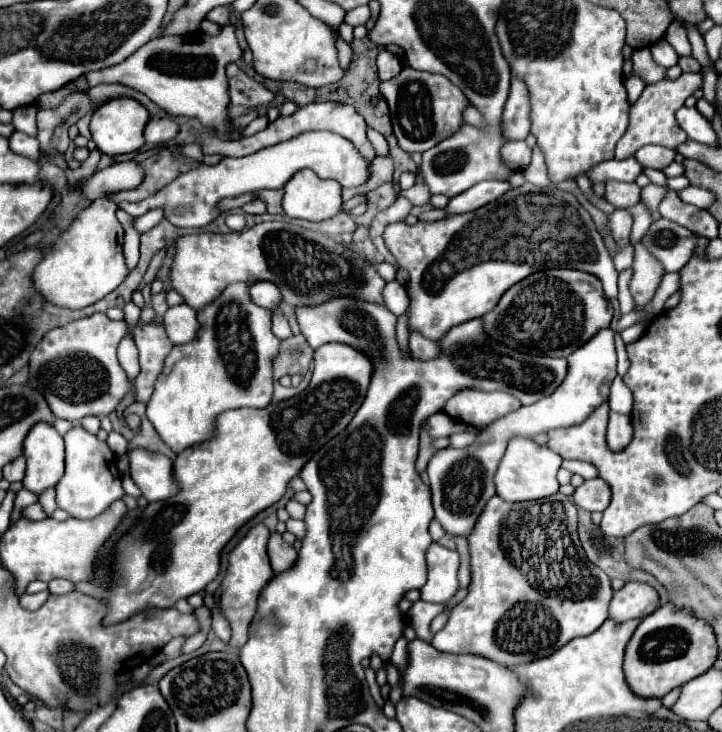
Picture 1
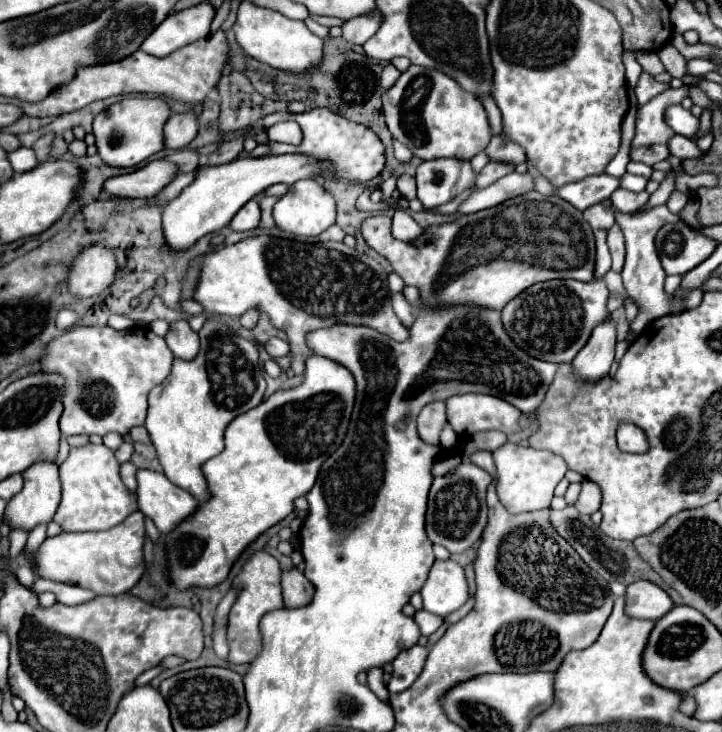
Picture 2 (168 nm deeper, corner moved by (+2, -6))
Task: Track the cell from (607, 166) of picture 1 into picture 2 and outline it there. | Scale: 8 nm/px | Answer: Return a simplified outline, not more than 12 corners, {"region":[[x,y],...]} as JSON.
{"region":[[586,177],[560,187],[560,199],[584,211],[620,187],[616,177]]}

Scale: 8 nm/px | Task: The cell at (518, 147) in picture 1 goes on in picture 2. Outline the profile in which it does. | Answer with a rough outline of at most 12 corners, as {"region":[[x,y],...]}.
{"region":[[488,163],[476,177],[476,189],[488,187],[514,167]]}

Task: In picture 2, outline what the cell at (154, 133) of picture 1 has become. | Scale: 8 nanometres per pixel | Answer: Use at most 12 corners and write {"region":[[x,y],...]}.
{"region":[[194,111],[164,127],[166,149],[184,149],[198,133]]}

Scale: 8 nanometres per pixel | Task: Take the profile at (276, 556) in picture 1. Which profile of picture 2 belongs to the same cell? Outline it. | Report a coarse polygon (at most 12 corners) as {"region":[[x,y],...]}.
{"region":[[298,569],[282,571],[286,607],[304,607],[314,585]]}

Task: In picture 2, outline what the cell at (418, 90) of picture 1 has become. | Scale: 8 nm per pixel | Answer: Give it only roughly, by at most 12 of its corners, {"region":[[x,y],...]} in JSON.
{"region":[[410,65],[382,97],[420,159],[472,159],[490,141],[478,97]]}

